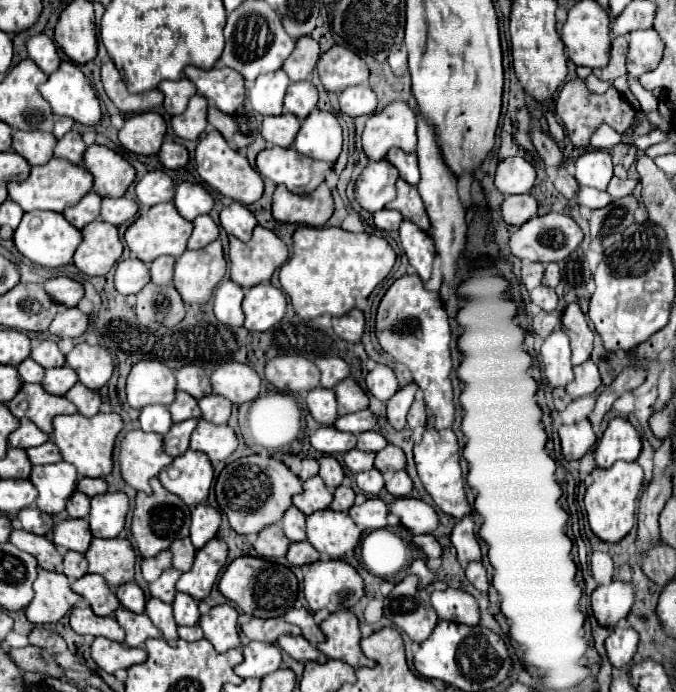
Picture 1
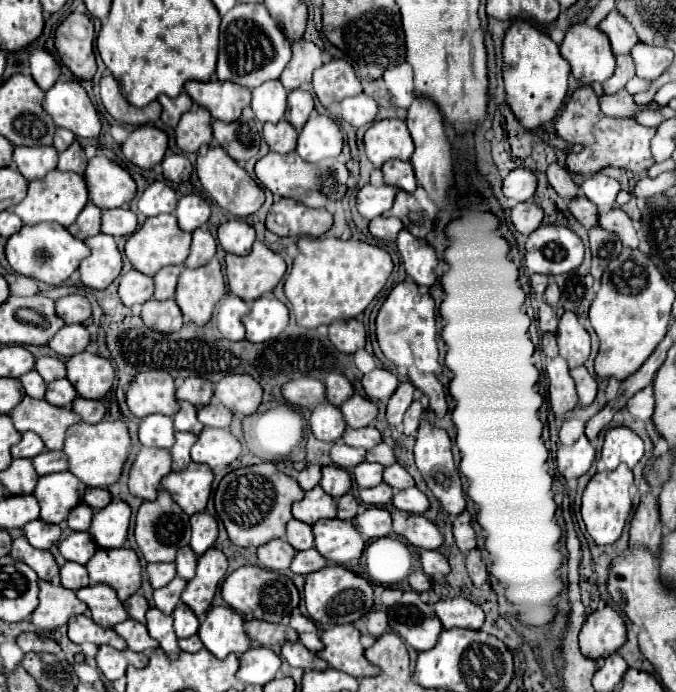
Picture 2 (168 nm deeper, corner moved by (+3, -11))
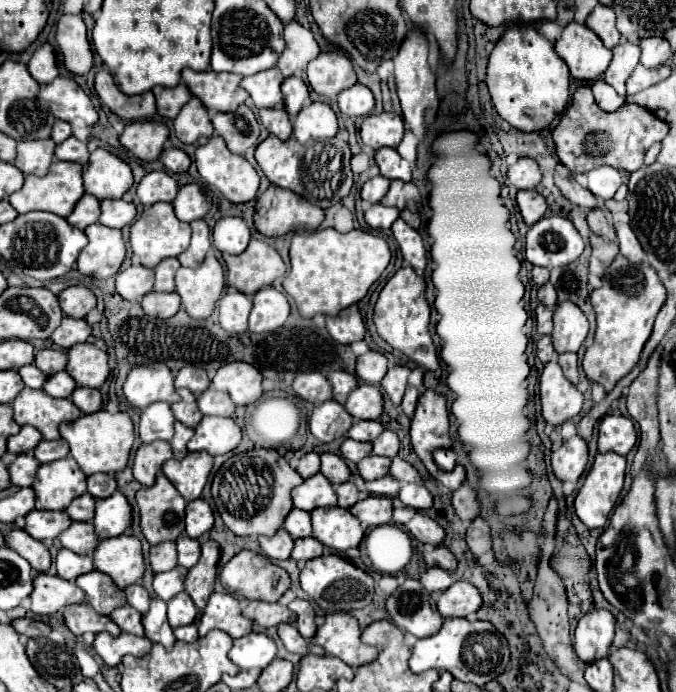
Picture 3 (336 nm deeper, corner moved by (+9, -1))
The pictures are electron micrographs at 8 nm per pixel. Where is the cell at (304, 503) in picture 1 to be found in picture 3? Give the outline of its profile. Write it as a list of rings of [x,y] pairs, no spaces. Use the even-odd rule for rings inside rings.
[[[318,472],[292,490],[292,502],[294,508],[312,512],[318,506],[334,506],[336,492],[332,490],[332,484]]]

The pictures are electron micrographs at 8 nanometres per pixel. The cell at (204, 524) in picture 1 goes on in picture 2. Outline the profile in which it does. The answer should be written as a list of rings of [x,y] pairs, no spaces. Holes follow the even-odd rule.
[[[198,512],[196,516],[190,516],[190,524],[192,524],[190,546],[198,556],[202,556],[208,548],[214,546],[218,538],[218,522],[214,520],[214,516],[206,512]]]

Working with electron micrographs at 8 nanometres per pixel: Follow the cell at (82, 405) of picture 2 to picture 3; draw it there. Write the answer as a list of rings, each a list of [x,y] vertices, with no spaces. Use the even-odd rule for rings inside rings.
[[[76,388],[72,392],[72,402],[82,410],[82,414],[94,414],[102,406],[102,396],[98,390],[86,390],[86,388]]]

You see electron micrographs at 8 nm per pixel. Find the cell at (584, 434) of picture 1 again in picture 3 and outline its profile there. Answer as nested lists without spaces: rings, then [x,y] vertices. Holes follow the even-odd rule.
[[[578,434],[562,442],[562,446],[552,452],[552,470],[558,480],[576,482],[588,464],[588,444]]]

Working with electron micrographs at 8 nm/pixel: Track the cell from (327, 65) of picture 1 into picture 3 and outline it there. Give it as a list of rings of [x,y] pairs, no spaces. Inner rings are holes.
[[[320,52],[318,58],[310,62],[306,74],[312,90],[328,100],[332,100],[340,90],[356,84],[352,60],[342,52]]]

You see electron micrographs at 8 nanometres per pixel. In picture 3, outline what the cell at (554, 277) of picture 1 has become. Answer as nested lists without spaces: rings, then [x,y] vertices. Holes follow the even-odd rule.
[[[550,284],[540,286],[540,288],[538,288],[538,300],[540,300],[544,306],[554,308],[554,306],[556,306],[556,290],[554,290],[554,286],[550,286]]]

